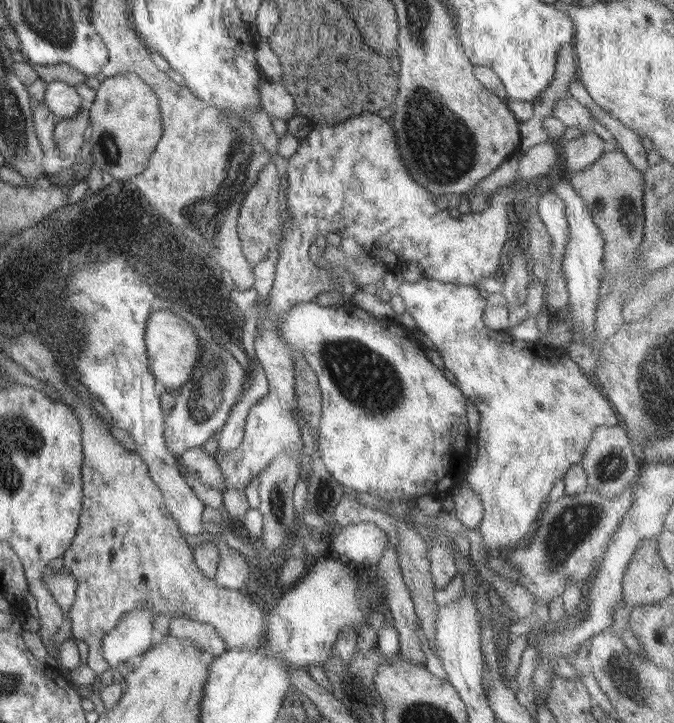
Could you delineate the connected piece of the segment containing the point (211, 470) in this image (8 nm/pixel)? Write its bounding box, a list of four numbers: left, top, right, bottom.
[177,447,222,489]

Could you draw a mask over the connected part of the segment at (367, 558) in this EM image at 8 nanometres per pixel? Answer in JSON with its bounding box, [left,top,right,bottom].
[331,522,389,568]

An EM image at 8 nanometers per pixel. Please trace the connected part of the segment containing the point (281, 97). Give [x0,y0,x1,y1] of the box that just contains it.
[260,76,295,121]

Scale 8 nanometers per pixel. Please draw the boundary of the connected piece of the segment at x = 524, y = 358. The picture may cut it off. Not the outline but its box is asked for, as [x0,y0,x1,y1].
[397,276,620,555]

